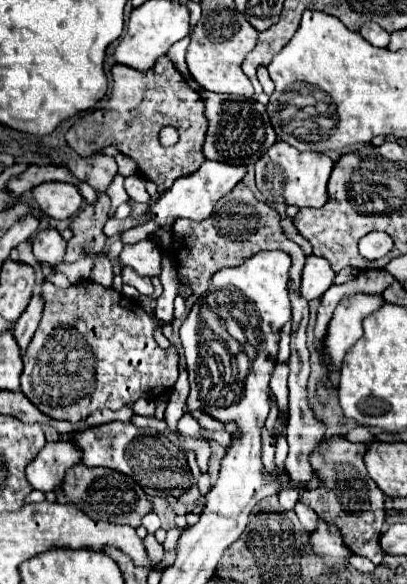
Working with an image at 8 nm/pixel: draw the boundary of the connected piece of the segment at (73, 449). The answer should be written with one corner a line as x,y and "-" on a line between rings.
59,440
53,444
45,444
45,448
25,470
27,482
31,484
33,490
54,491
63,482
63,474
71,466
79,464
79,460
81,452
73,442

